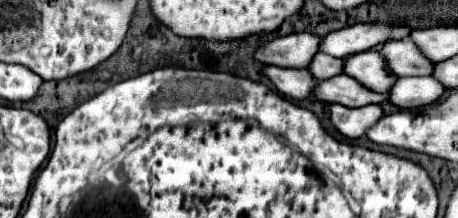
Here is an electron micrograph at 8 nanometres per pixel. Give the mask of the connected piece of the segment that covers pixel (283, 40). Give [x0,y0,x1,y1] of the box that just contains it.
[253,32,319,68]

